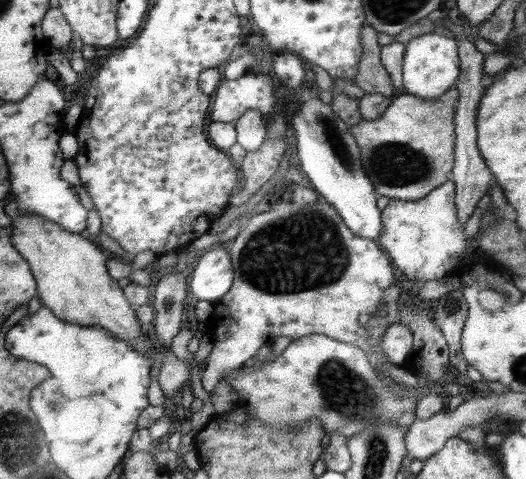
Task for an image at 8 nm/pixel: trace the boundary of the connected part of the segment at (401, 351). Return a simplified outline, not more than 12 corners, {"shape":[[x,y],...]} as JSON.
{"shape":[[402,322],[386,328],[380,347],[388,362],[408,357],[411,331]]}

